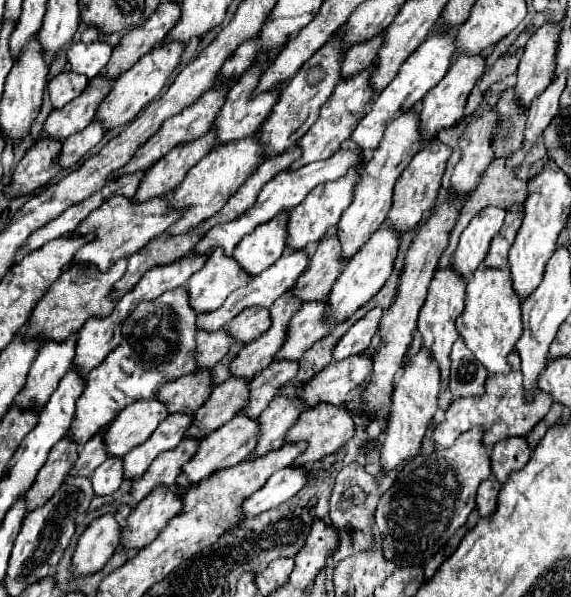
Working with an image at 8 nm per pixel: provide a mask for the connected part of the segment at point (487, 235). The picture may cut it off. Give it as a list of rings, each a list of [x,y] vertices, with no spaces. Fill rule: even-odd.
[[[487,207],[471,219],[467,229],[461,233],[459,245],[453,253],[451,269],[461,277],[469,279],[473,271],[483,263],[489,251],[491,239],[499,233],[505,219],[505,211],[499,207]]]

